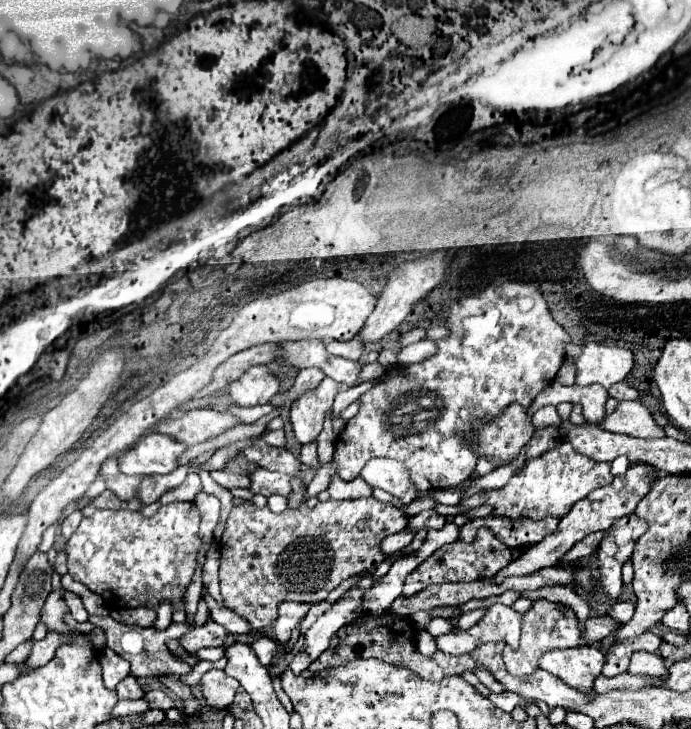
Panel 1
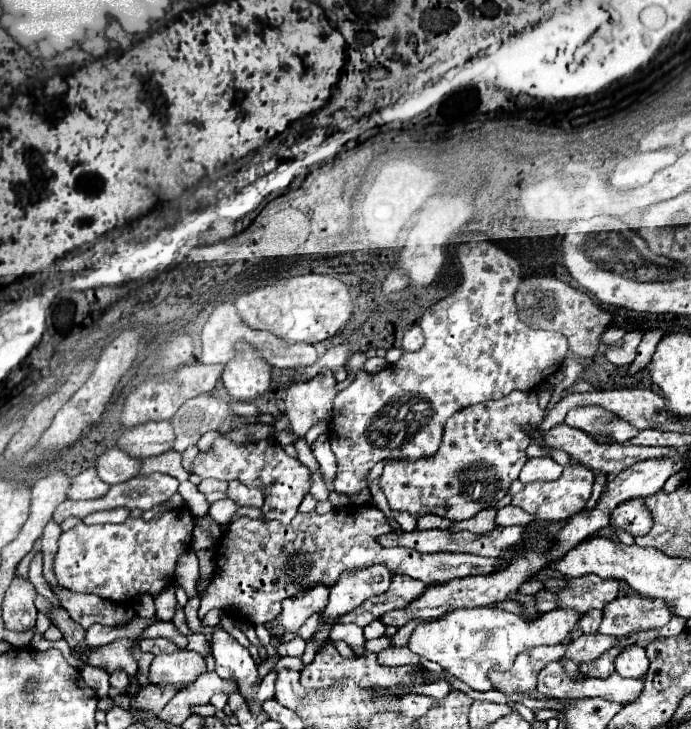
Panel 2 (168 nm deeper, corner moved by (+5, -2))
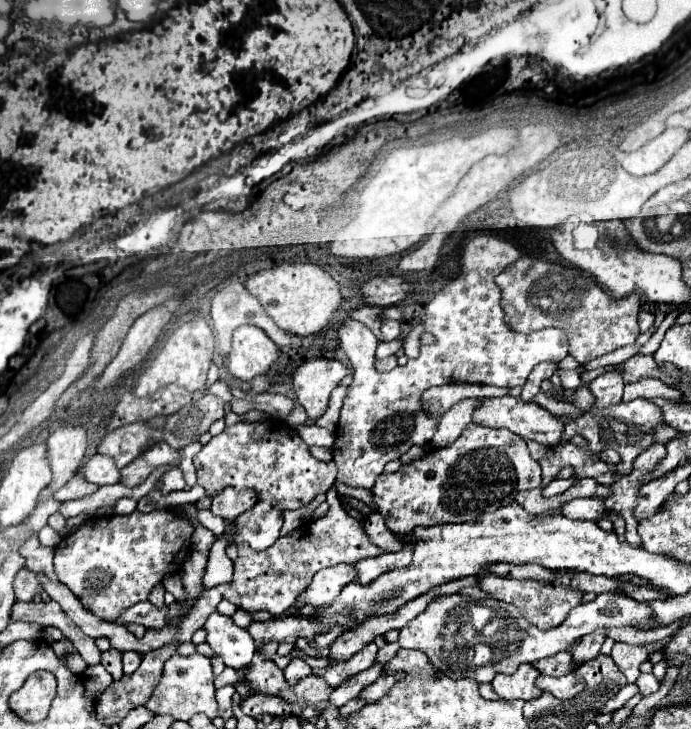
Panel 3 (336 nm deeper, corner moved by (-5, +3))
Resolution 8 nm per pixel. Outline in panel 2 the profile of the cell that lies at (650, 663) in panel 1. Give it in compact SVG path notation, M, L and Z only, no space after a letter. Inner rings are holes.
M628 646L618 654L614 666L616 666L616 674L624 678L642 678L648 670L646 650L642 646Z

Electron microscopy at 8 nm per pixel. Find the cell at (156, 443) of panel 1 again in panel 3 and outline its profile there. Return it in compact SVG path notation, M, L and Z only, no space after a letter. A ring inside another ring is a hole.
M96 453L82 469L80 473L96 485L112 485L112 483L120 483L120 469L114 467L114 459L112 457L102 457L100 453Z

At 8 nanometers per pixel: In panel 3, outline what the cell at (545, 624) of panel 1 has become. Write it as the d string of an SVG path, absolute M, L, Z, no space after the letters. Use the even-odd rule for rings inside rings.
M524 663L512 675L496 675L492 681L492 687L502 699L530 701L530 699L542 695L542 691L534 685L536 677L538 677L538 671L532 667L532 663Z

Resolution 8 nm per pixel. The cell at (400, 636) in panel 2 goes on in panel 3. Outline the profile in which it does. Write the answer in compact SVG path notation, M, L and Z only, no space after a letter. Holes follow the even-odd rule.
M386 643L380 651L378 651L378 655L376 655L376 663L382 663L382 661L390 661L396 653L398 653L398 643Z

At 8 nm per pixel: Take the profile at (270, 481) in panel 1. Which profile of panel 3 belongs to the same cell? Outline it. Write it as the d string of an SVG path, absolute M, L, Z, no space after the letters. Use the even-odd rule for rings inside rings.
M226 487L222 493L212 499L212 513L228 519L236 519L240 513L252 509L256 505L256 493L252 489L230 489Z

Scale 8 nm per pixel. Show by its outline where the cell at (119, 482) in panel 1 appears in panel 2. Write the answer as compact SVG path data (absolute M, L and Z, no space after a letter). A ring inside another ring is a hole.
M88 468L72 478L70 488L66 490L66 498L68 500L92 500L92 498L100 498L100 494L106 494L106 490L108 490L108 484L96 478L94 468Z

